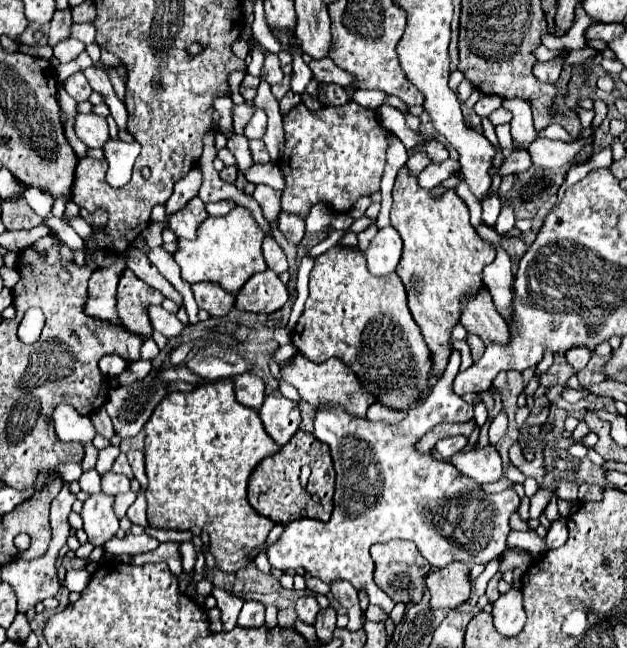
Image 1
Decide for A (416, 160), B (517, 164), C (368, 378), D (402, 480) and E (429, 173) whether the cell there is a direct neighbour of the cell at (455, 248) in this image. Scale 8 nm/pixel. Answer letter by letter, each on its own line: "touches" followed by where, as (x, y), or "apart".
A: touches (410, 172)
B: apart
C: touches (416, 324)
D: touches (445, 367)
E: touches (421, 186)

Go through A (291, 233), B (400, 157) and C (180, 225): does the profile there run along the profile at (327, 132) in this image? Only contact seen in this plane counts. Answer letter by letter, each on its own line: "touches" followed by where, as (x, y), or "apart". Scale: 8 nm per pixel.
A: touches (292, 213)
B: touches (385, 162)
C: apart

